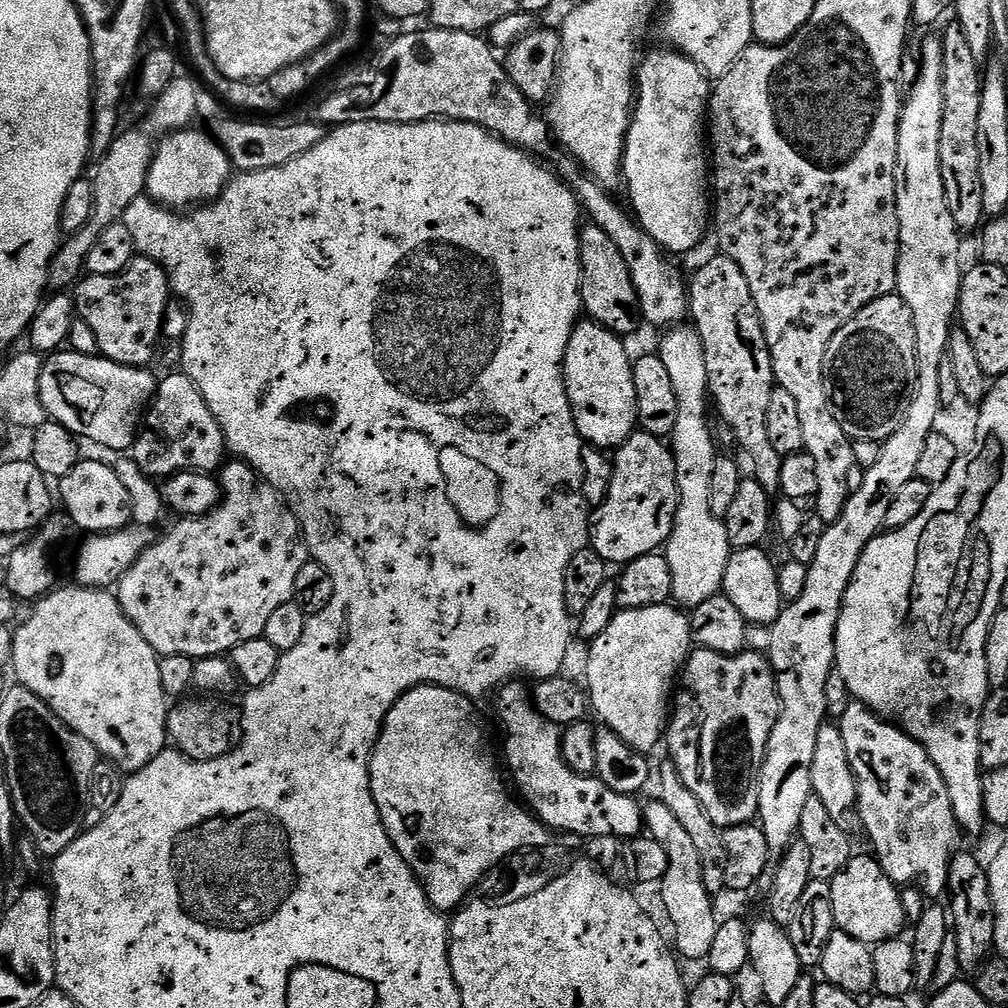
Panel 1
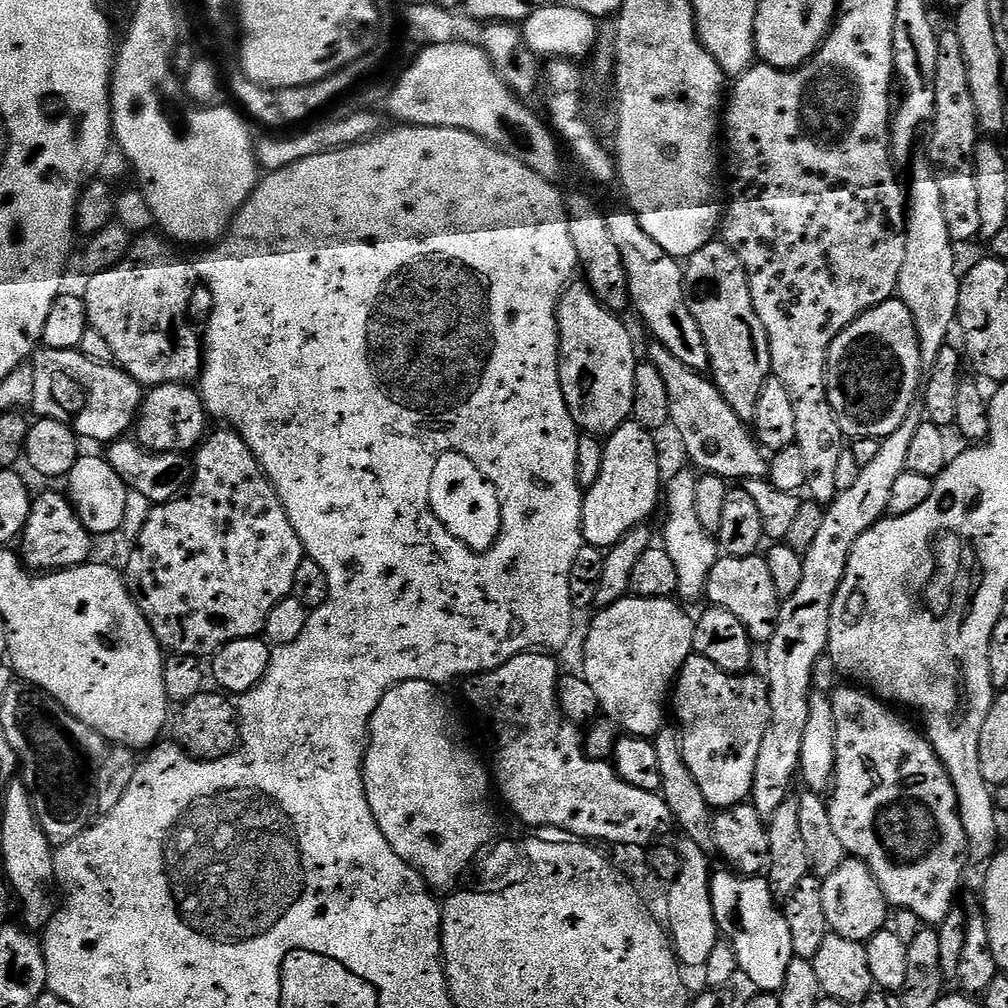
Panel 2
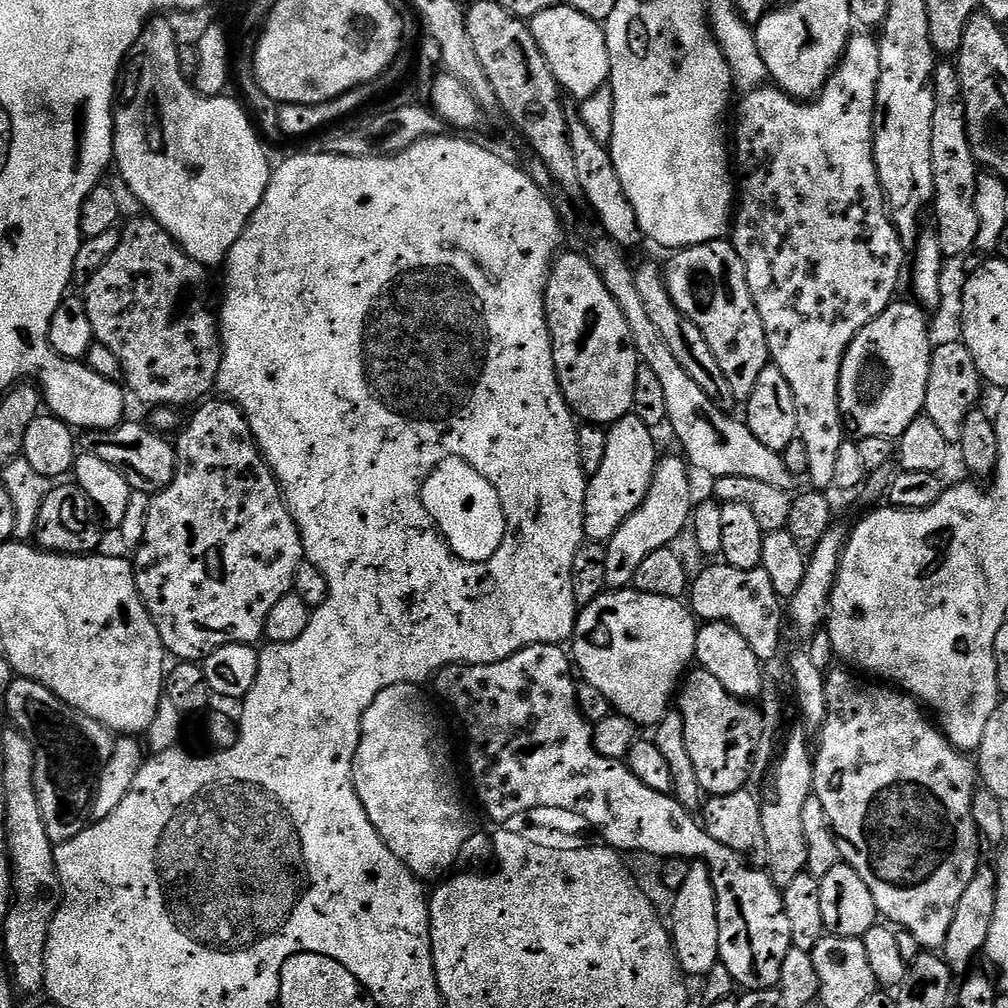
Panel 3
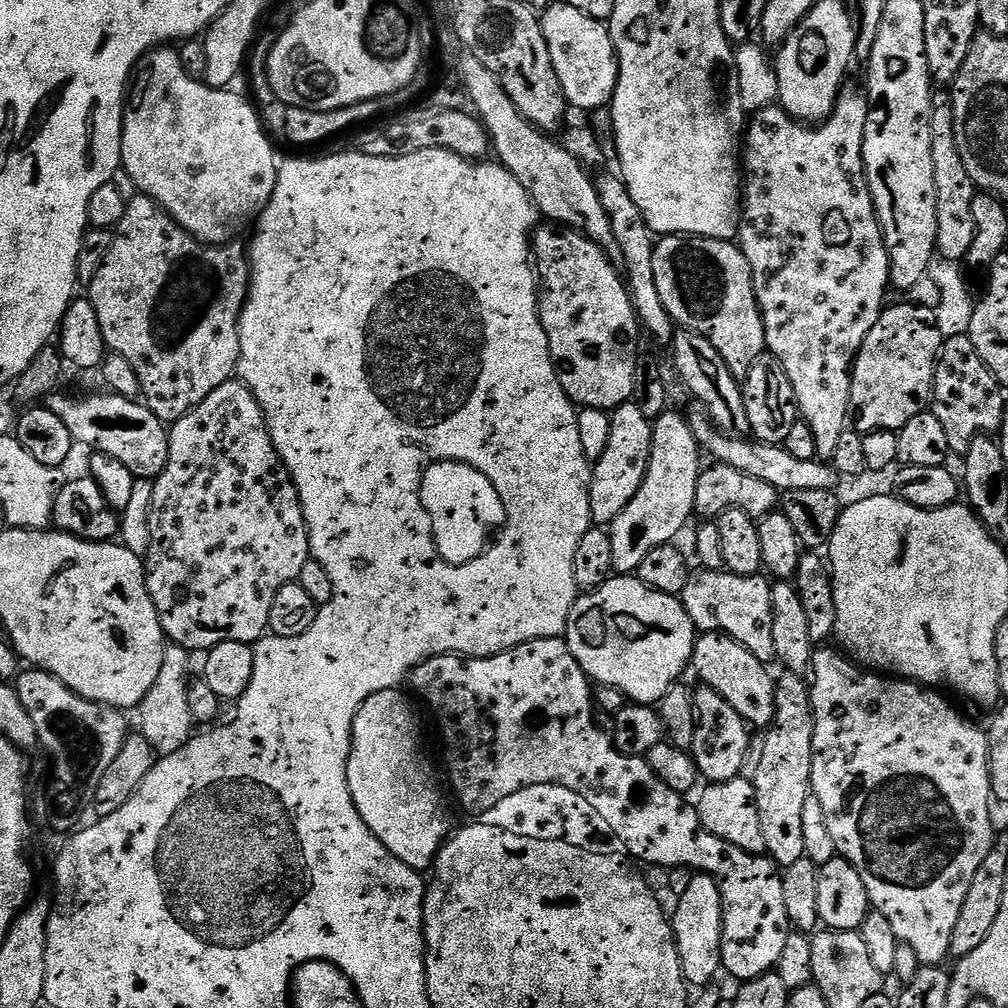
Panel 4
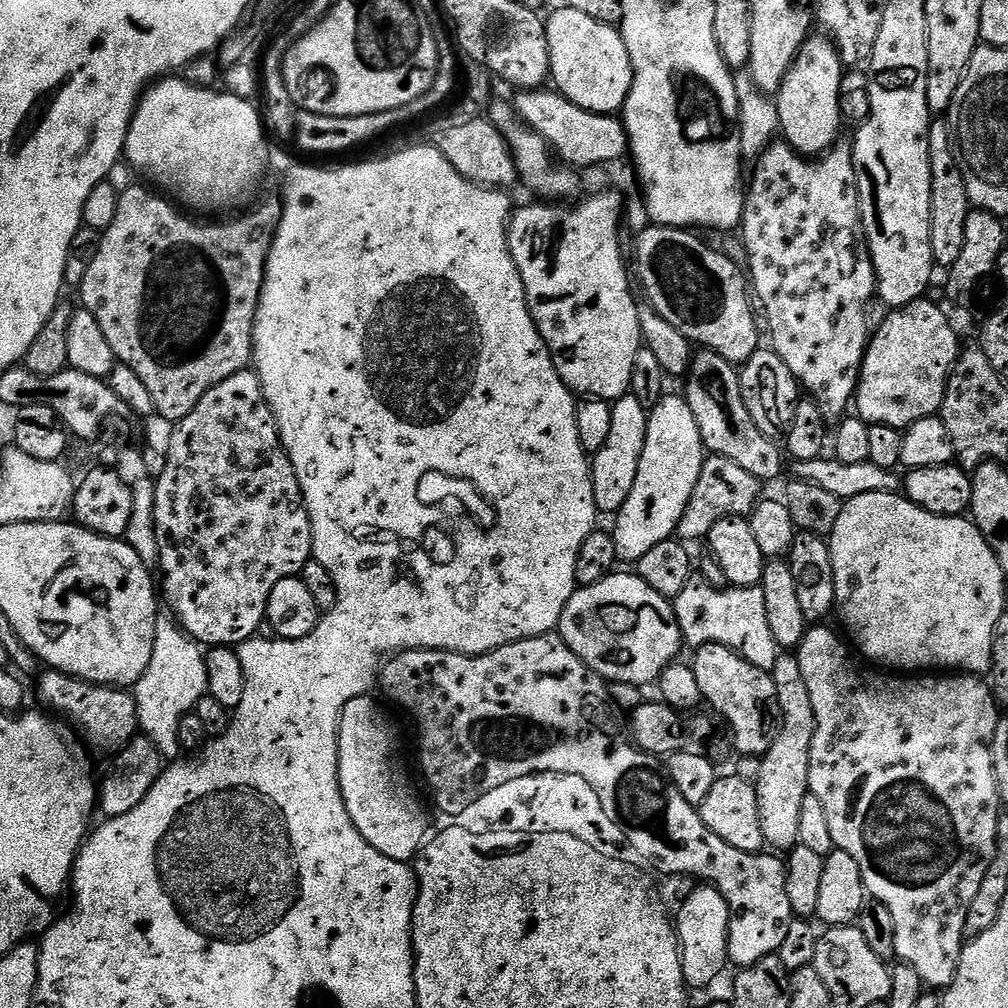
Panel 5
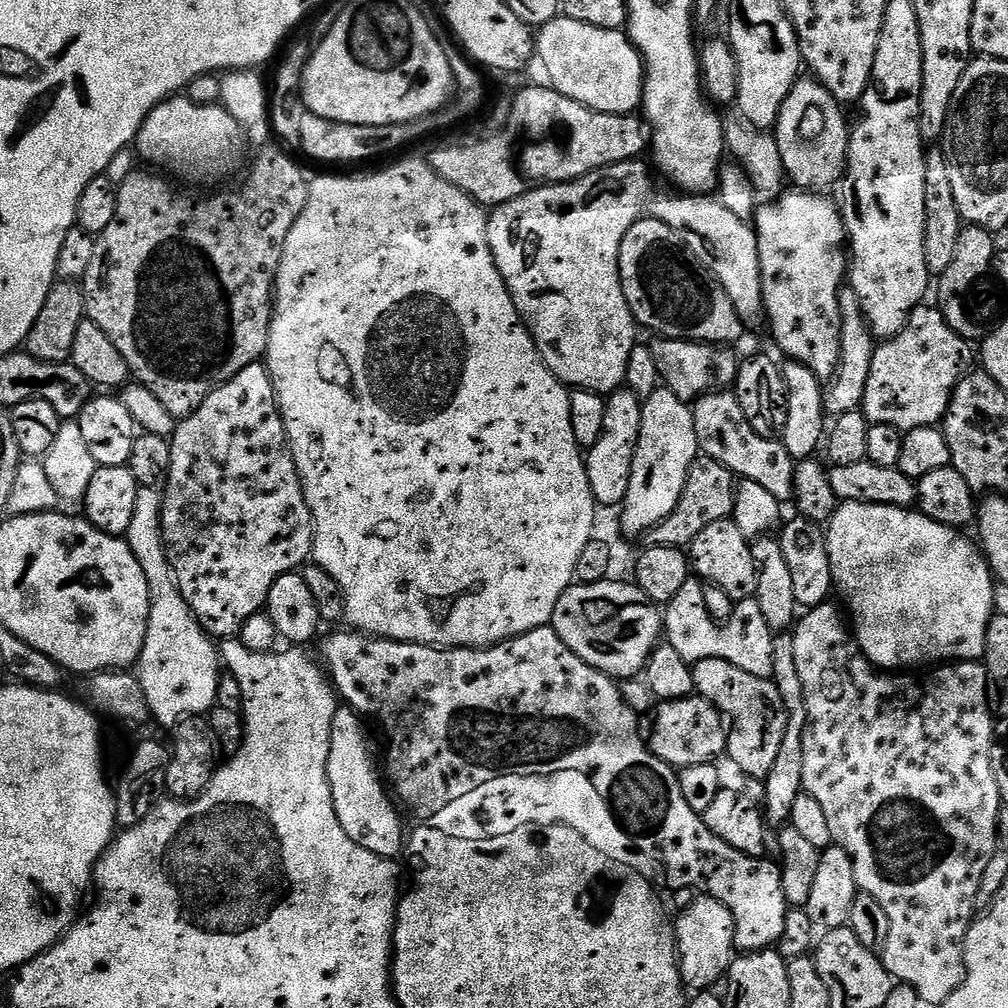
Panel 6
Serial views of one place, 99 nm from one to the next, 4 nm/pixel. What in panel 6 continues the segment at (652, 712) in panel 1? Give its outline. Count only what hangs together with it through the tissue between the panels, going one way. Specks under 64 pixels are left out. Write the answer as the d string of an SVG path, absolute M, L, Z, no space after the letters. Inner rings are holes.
M615 578L597 584L573 583L558 598L550 626L582 662L617 681L639 677L647 669L653 648L664 636L661 609L635 583L619 584Z

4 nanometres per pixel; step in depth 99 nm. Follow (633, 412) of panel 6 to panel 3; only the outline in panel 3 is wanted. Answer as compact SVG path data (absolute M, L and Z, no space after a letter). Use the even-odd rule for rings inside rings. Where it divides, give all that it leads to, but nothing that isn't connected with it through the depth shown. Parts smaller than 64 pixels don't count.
M635 414L623 416L607 429L606 458L602 458L602 466L598 466L598 474L588 480L588 489L584 499L584 534L589 541L607 542L622 527L626 518L640 508L640 503L650 490L650 482L656 473L658 455L656 456L656 440L653 429L646 426Z

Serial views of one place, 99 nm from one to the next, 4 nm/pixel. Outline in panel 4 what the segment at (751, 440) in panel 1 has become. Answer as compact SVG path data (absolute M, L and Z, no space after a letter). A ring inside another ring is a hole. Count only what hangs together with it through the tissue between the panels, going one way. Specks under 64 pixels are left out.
M702 236L687 238L660 238L654 250L654 283L658 286L658 298L670 314L673 325L689 332L702 334L722 354L730 374L743 382L750 374L750 366L765 355L764 320L752 285L752 271L746 262L739 243L731 240L705 240Z

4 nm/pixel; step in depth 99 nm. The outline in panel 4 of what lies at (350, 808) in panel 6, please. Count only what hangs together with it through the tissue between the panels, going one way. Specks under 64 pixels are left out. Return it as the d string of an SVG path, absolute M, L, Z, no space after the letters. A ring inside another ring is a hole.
M400 688L382 690L370 698L358 710L352 727L352 749L348 763L348 785L354 806L362 814L362 822L406 866L417 870L431 869L438 853L449 839L448 816L444 813L444 796L440 784L432 773L432 764L420 745L420 724L412 704L403 696Z

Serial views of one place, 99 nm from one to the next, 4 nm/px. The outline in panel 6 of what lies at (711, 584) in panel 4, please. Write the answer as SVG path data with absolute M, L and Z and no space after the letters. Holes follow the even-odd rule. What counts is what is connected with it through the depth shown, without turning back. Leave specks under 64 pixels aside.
M690 578L663 609L664 636L668 645L678 650L684 661L691 665L706 658L722 658L757 678L773 679L774 629L766 622L758 602L754 598L739 601L732 616L721 622L707 612L706 602L703 601L703 588L704 584L699 579Z

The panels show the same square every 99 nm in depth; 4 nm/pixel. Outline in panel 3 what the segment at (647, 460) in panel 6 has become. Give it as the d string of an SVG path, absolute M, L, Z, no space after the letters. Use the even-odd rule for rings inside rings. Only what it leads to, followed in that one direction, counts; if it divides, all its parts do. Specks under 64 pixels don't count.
M683 455L668 456L656 465L656 473L650 482L650 490L640 503L640 508L626 518L626 522L618 529L606 547L606 582L612 590L624 590L632 584L634 574L638 574L638 566L654 550L669 547L680 536L680 531L689 527L693 516L694 499L692 500L692 480L688 477L690 465Z

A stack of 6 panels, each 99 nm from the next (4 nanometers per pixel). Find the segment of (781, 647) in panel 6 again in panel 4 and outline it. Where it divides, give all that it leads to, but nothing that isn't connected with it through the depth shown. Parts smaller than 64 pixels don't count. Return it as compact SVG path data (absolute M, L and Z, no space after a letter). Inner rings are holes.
M785 671L784 677L776 680L776 689L774 698L776 699L776 718L774 723L766 732L766 747L762 755L762 762L759 763L758 772L750 776L756 797L758 798L758 819L762 822L762 839L766 841L766 853L775 864L781 869L794 866L800 860L805 859L804 851L806 850L806 841L802 835L802 810L806 806L806 798L812 795L812 763L814 762L814 714L812 713L812 689L809 681L805 677Z

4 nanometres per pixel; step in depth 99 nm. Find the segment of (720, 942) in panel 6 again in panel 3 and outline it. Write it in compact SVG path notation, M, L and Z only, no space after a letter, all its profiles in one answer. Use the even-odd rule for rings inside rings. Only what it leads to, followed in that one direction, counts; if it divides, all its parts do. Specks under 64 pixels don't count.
M690 863L690 874L682 890L674 893L670 935L672 947L676 950L676 961L680 970L687 976L705 977L708 971L718 963L718 914L716 913L716 891L712 885L712 872L706 864Z

